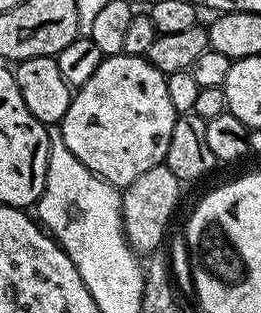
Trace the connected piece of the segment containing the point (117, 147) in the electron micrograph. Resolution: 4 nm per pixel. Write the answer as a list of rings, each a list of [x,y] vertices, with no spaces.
[[[147,56],[105,57],[98,71],[94,71],[94,75],[90,75],[90,79],[86,79],[86,83],[73,92],[70,107],[60,121],[58,128],[66,147],[74,151],[76,158],[91,173],[97,173],[103,181],[117,187],[128,186],[150,168],[165,164],[170,135],[174,135],[174,123],[178,116],[166,91],[167,82],[166,74],[151,65]]]

